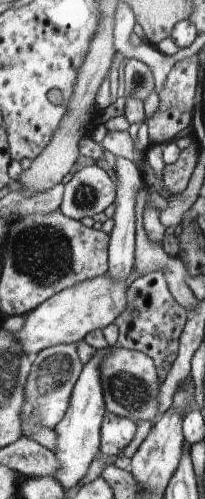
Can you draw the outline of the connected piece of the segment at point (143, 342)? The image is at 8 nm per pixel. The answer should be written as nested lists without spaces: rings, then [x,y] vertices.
[[[162,272],[146,273],[131,283],[128,290],[128,310],[124,310],[124,314],[120,314],[115,322],[119,329],[117,345],[147,354],[153,360],[162,382],[176,358],[178,339],[186,316],[187,311],[170,295]]]

